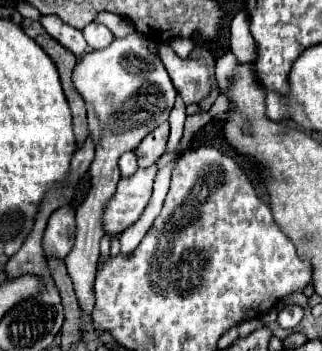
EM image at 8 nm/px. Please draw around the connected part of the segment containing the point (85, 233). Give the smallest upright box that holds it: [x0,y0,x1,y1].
[64,30,176,314]

